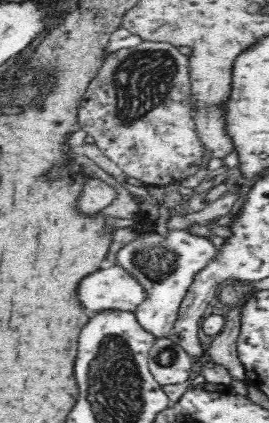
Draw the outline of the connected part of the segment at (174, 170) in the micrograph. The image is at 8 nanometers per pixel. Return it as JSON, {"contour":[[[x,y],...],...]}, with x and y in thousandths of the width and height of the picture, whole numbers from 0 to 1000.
{"contour":[[[532,95],[502,111],[446,116],[428,125],[409,125],[390,132],[383,154],[368,158],[361,173],[353,173],[353,182],[331,191],[323,210],[316,210],[309,229],[301,229],[301,239],[294,239],[294,248],[286,248],[290,300],[346,324],[353,343],[383,359],[383,366],[394,366],[428,390],[439,390],[491,430],[606,442],[628,437],[628,433],[673,430],[680,423],[721,416],[740,404],[736,392],[751,385],[762,345],[755,345],[755,336],[740,331],[725,284],[710,277],[710,246],[703,246],[703,234],[710,234],[717,225],[703,217],[688,220],[688,196],[703,191],[699,144],[703,137],[665,123],[662,109],[647,109],[632,102]]]}

